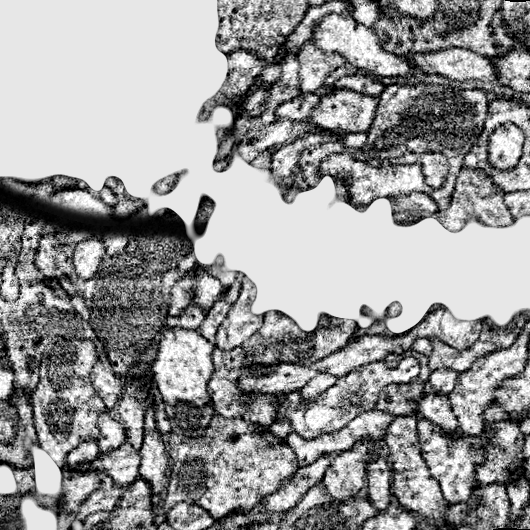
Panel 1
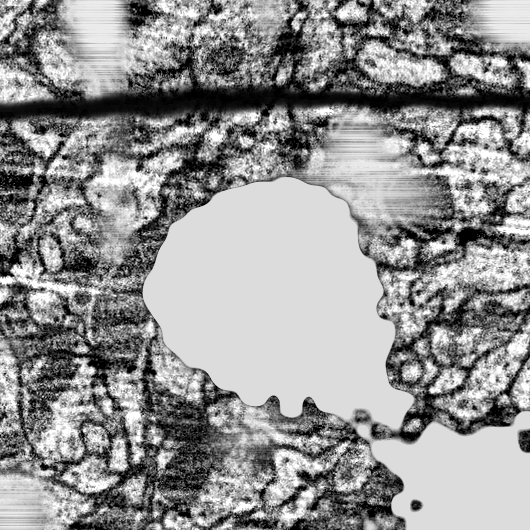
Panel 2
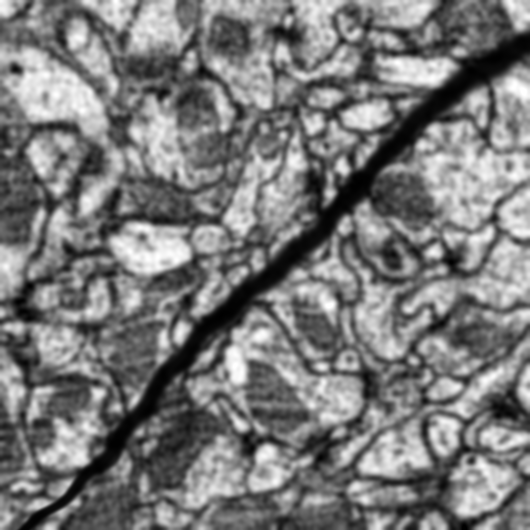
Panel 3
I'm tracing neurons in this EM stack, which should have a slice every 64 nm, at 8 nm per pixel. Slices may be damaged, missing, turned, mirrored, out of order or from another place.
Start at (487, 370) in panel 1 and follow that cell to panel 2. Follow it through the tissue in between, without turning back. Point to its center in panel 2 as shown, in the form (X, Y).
(494, 373)

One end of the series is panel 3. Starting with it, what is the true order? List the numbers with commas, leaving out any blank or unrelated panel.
3, 2, 1

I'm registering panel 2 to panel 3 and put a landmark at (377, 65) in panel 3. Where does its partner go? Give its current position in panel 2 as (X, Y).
(379, 61)

